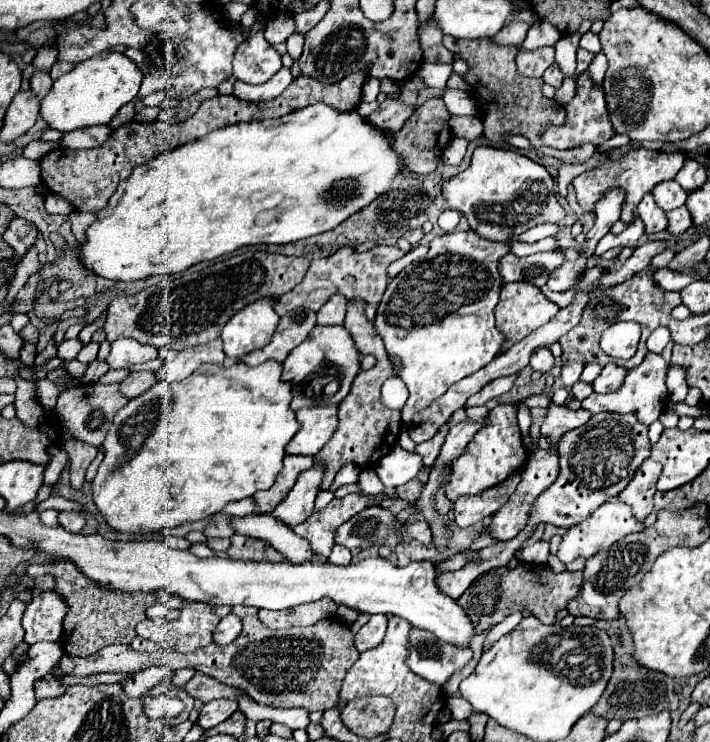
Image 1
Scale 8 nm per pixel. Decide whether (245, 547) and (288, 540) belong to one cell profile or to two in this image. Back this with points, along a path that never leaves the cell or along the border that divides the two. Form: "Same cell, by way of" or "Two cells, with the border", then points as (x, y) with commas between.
Two cells, with the border (236, 533), (243, 534), (243, 536), (249, 538), (256, 538), (258, 541), (268, 542), (275, 550), (285, 555), (286, 559)

